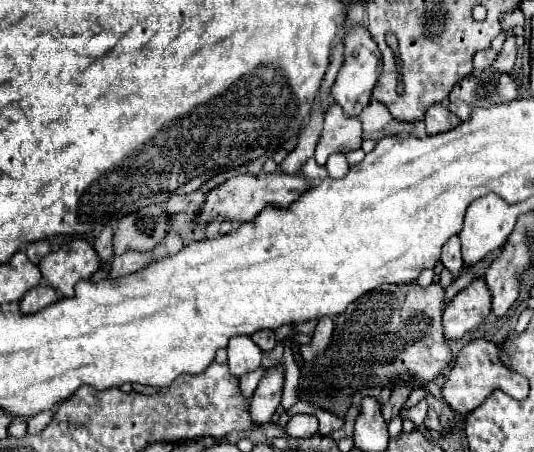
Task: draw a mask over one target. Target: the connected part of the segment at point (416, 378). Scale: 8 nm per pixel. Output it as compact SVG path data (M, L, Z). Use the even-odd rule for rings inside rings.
M413 281L413 283L403 283L403 285L397 285L397 287L389 285L389 287L381 287L381 289L377 289L377 291L369 291L369 295L363 295L361 299L357 299L357 303L351 303L351 305L345 309L345 315L339 315L339 319L335 321L333 343L331 343L331 347L325 351L325 355L321 355L321 357L313 363L315 367L303 363L303 367L301 367L301 395L307 397L315 407L323 407L323 409L327 409L327 411L343 417L343 415L347 413L349 405L351 405L351 397L353 397L355 393L363 391L363 389L369 389L371 385L385 387L385 385L393 385L393 383L397 383L397 381L401 381L401 383L409 383L409 381L411 381L413 385L417 385L417 383L429 383L429 381L433 381L445 367L449 367L449 363L451 363L451 359L453 359L451 349L449 349L449 341L445 341L445 337L443 337L443 333L441 333L441 313L443 313L443 307L445 307L445 289L443 289L441 283L431 283L429 287L421 287L417 281Z

